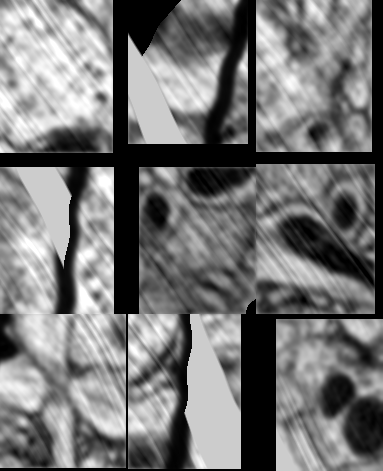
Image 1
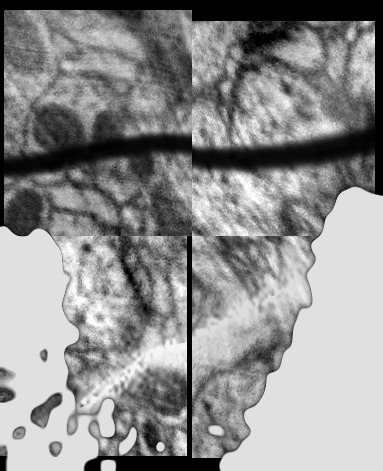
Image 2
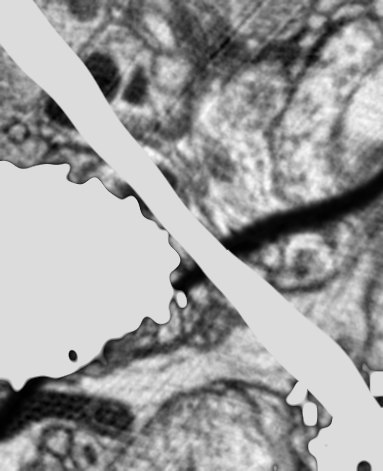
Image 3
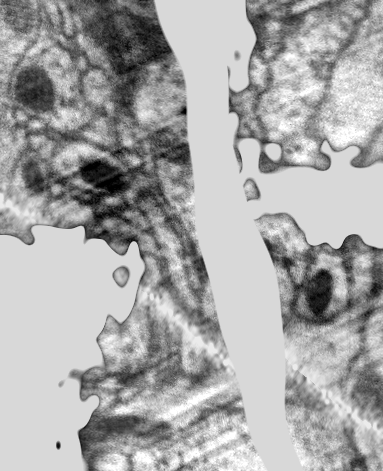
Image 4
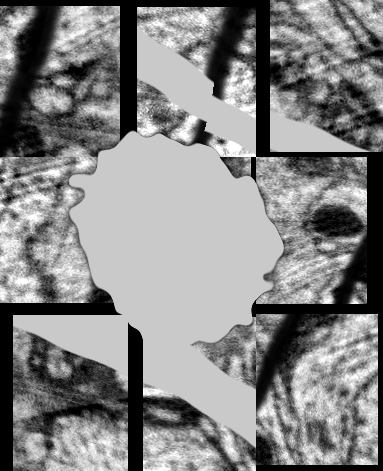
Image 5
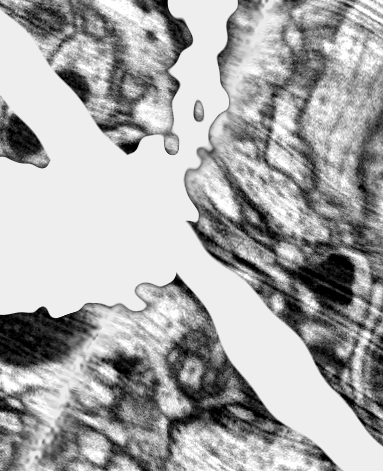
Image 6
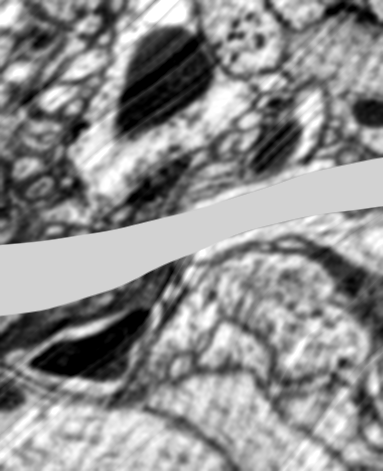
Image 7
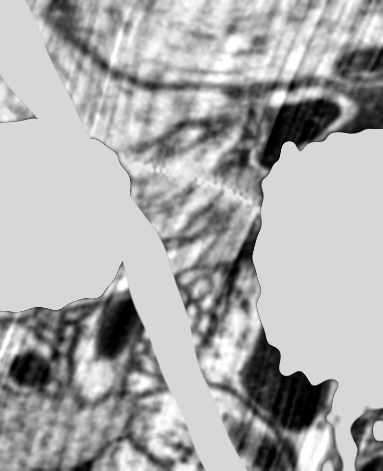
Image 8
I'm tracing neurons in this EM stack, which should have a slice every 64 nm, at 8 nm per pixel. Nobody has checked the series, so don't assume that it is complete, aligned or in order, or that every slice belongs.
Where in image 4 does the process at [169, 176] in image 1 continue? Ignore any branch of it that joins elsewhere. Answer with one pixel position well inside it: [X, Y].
[82, 214]

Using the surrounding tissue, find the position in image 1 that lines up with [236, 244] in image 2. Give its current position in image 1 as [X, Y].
[34, 462]

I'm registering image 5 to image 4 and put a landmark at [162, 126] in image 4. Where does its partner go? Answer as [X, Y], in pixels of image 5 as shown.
[310, 402]

